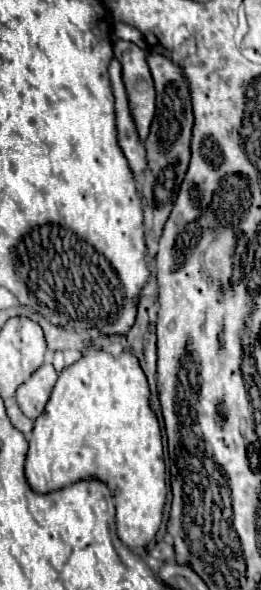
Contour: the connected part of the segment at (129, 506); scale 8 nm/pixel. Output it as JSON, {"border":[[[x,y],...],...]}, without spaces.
{"border":[[[88,346],[80,360],[58,374],[44,412],[34,420],[34,434],[26,456],[26,478],[30,486],[42,494],[86,478],[106,482],[116,490],[118,538],[130,548],[142,548],[156,536],[162,522],[162,508],[166,502],[166,472],[162,456],[160,426],[150,408],[150,388],[138,358],[130,350],[112,356],[110,352]]]}

